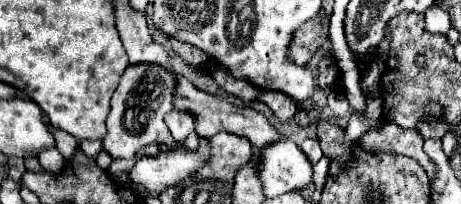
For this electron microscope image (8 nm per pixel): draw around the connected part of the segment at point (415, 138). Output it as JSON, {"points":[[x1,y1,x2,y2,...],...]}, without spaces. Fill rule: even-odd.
{"points":[[389,123,381,131,367,131,365,137,359,139,359,145,365,151,383,151,413,157,421,163,429,177,435,175,435,163,425,155,423,137,417,129,397,129,395,123]]}

